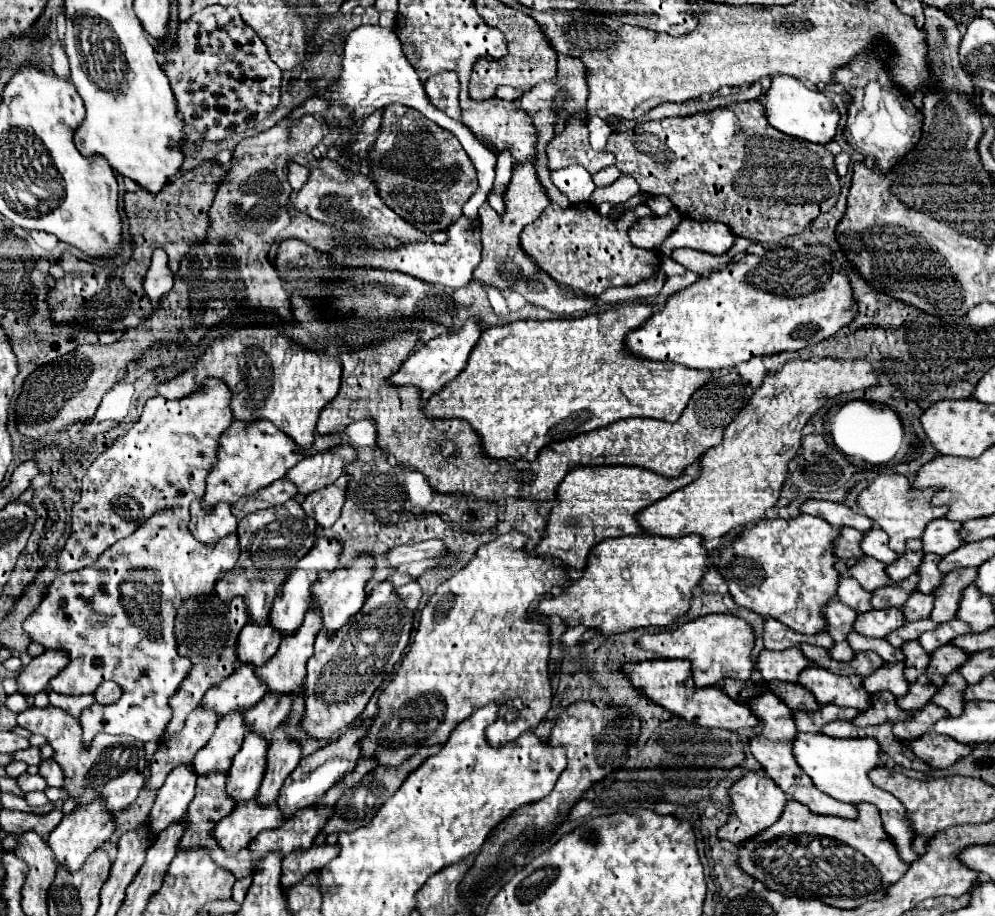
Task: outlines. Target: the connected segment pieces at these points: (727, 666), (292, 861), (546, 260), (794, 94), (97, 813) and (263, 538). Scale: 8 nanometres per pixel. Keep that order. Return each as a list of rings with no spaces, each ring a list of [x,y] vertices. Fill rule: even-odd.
[[[712,613],[706,617],[698,617],[688,621],[674,631],[646,633],[638,641],[640,647],[654,651],[662,659],[688,659],[692,661],[692,677],[696,687],[722,685],[724,679],[740,679],[748,681],[754,671],[752,649],[754,649],[754,629],[750,623],[736,615]]]
[[[322,845],[322,847],[310,847],[302,851],[294,851],[284,857],[282,861],[282,883],[284,887],[298,883],[312,871],[320,871],[328,861],[332,861],[340,853],[340,845]]]
[[[551,203],[532,225],[524,229],[522,247],[554,281],[596,297],[610,287],[636,285],[652,277],[658,269],[658,251],[636,249],[628,237],[628,227],[634,221],[652,215],[645,203],[627,210],[618,220],[599,216],[589,203],[574,204],[565,209]]]
[[[776,75],[776,77],[772,77],[772,87],[766,91],[764,99],[766,99],[766,115],[774,129],[778,129],[790,137],[804,139],[804,141],[818,143],[818,145],[826,145],[826,143],[834,141],[836,127],[840,121],[840,111],[824,93],[810,89],[800,79]]]
[[[98,797],[92,803],[80,803],[72,813],[68,813],[64,821],[48,837],[48,845],[58,865],[66,865],[70,871],[78,871],[84,865],[88,853],[92,853],[92,849],[102,847],[114,835],[114,831],[116,831],[116,819],[112,811],[108,811],[106,799]]]
[[[288,501],[284,505],[276,505],[264,511],[254,511],[238,523],[240,537],[240,559],[236,567],[216,583],[216,593],[222,601],[230,601],[234,597],[244,597],[248,601],[248,615],[256,621],[256,625],[266,625],[272,609],[272,601],[278,593],[278,587],[288,579],[288,573],[296,567],[296,561],[312,549],[316,541],[316,521],[308,517],[298,501]]]

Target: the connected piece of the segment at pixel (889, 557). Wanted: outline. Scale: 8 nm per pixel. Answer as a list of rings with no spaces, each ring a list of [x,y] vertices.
[[[874,527],[870,529],[864,539],[862,539],[862,551],[868,555],[868,557],[874,557],[886,565],[894,563],[898,559],[898,553],[894,553],[890,547],[888,547],[888,535],[880,529],[880,527]]]

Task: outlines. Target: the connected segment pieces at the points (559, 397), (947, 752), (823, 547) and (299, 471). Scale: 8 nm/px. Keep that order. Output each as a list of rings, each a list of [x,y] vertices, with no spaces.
[[[626,305],[626,309],[612,309],[578,319],[520,319],[508,325],[488,327],[472,349],[466,369],[438,395],[432,395],[426,401],[424,411],[434,419],[466,419],[480,435],[484,453],[492,459],[534,459],[544,445],[572,439],[628,417],[650,417],[674,423],[682,415],[692,393],[706,385],[712,379],[712,373],[670,361],[650,361],[628,353],[628,333],[644,325],[650,315],[650,305]]]
[[[934,733],[934,739],[930,735],[926,735],[916,741],[908,741],[904,745],[908,749],[912,749],[914,755],[924,759],[934,769],[948,769],[956,761],[960,761],[972,753],[970,745],[952,741],[952,737],[946,737],[940,733]]]
[[[800,515],[794,519],[764,519],[752,529],[744,529],[740,541],[734,541],[734,545],[726,547],[718,561],[716,571],[724,577],[724,581],[730,585],[730,595],[740,607],[746,607],[754,613],[760,613],[764,617],[774,617],[788,625],[790,629],[806,635],[824,633],[826,619],[824,619],[824,607],[828,601],[836,595],[838,589],[838,571],[834,569],[836,557],[832,543],[840,537],[840,529],[832,527],[828,521],[812,515]]]
[[[338,445],[318,455],[302,459],[288,471],[286,477],[294,481],[294,485],[298,487],[298,493],[308,495],[336,481],[336,477],[344,473],[344,467],[348,463],[354,463],[356,459],[358,459],[358,453],[352,445]]]

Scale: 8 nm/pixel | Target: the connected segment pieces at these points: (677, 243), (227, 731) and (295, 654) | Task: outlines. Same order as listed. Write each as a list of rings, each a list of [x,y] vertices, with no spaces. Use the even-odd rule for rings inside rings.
[[[682,217],[680,225],[672,229],[672,235],[662,241],[658,251],[662,255],[670,255],[672,249],[690,247],[696,251],[704,251],[710,255],[724,255],[736,241],[730,229],[724,223],[708,223]]]
[[[234,711],[220,717],[216,733],[194,757],[196,773],[204,775],[212,769],[228,771],[232,765],[232,757],[240,751],[246,733],[248,729],[244,723],[244,711]]]
[[[314,603],[308,611],[306,611],[306,617],[304,617],[304,623],[300,625],[300,629],[290,635],[290,637],[284,637],[276,655],[260,665],[256,669],[256,675],[260,679],[264,679],[264,683],[268,683],[268,689],[270,691],[280,691],[280,693],[294,693],[300,689],[300,685],[304,683],[304,673],[306,673],[306,661],[310,659],[312,655],[312,647],[314,647],[314,639],[318,635],[318,631],[322,629],[322,613],[320,613],[320,607]]]

